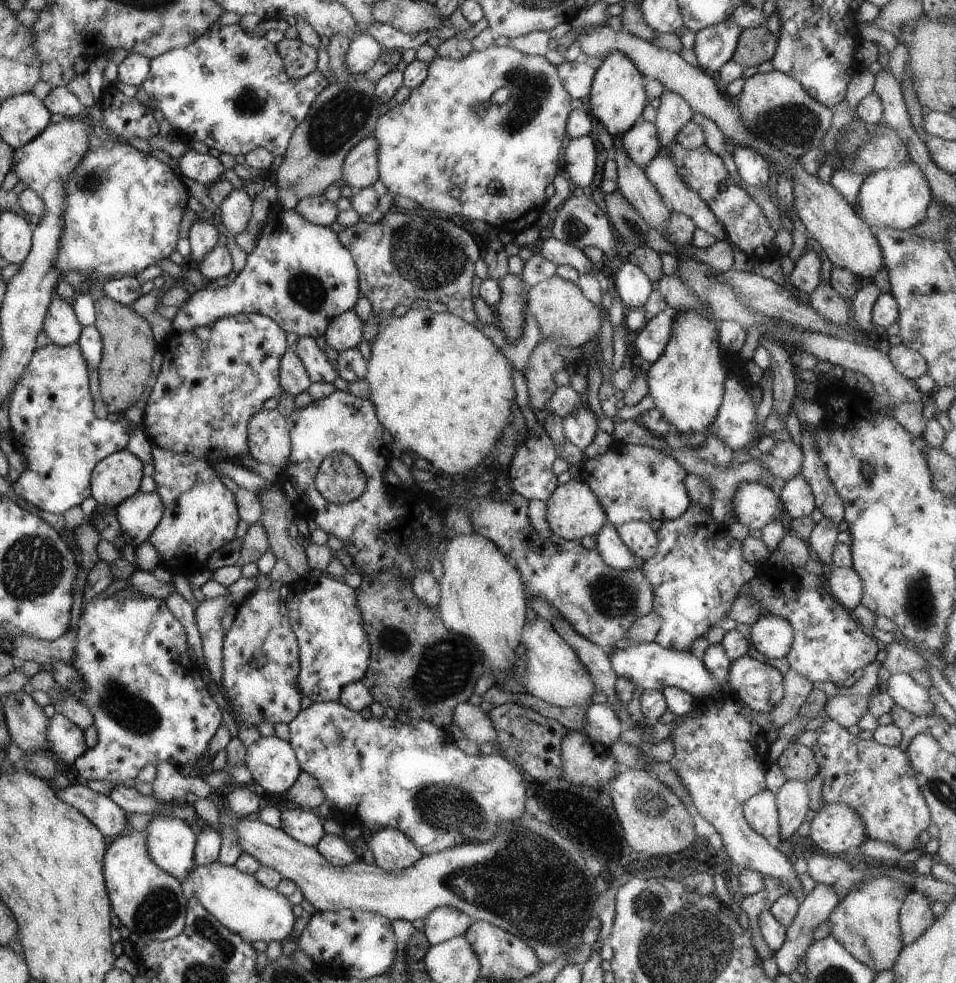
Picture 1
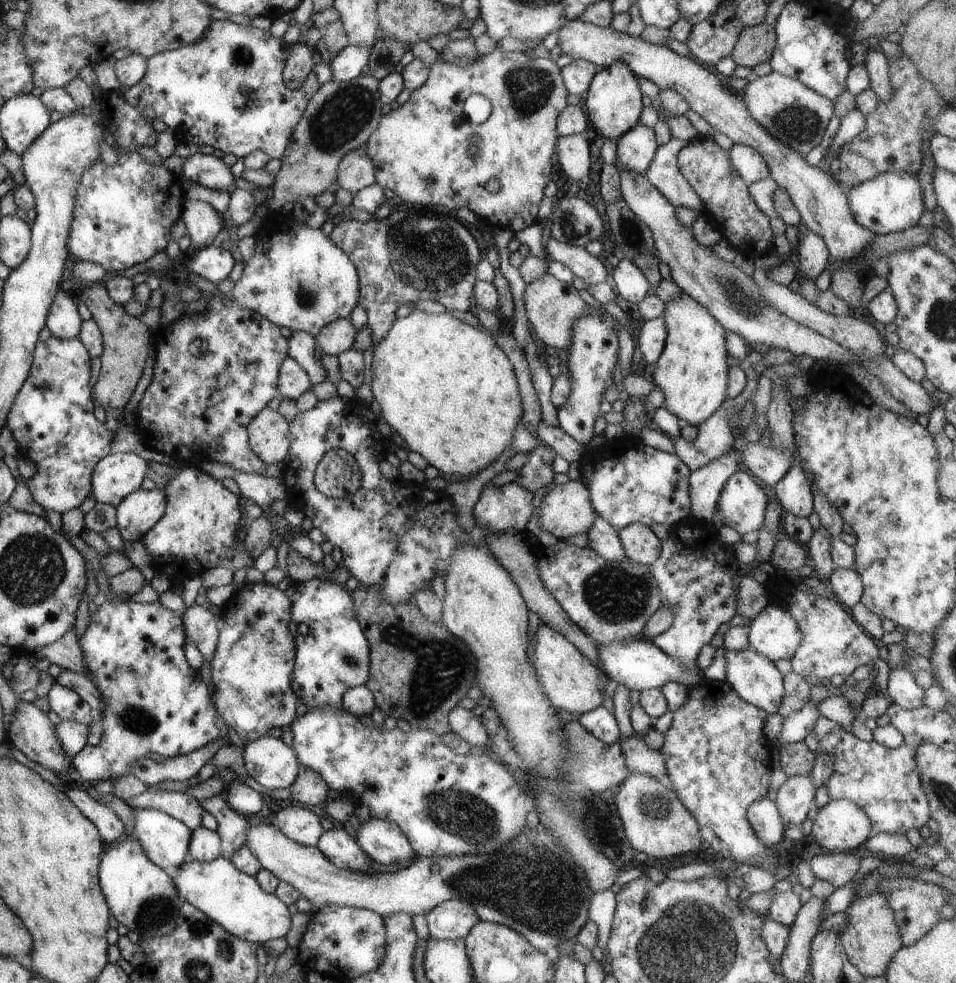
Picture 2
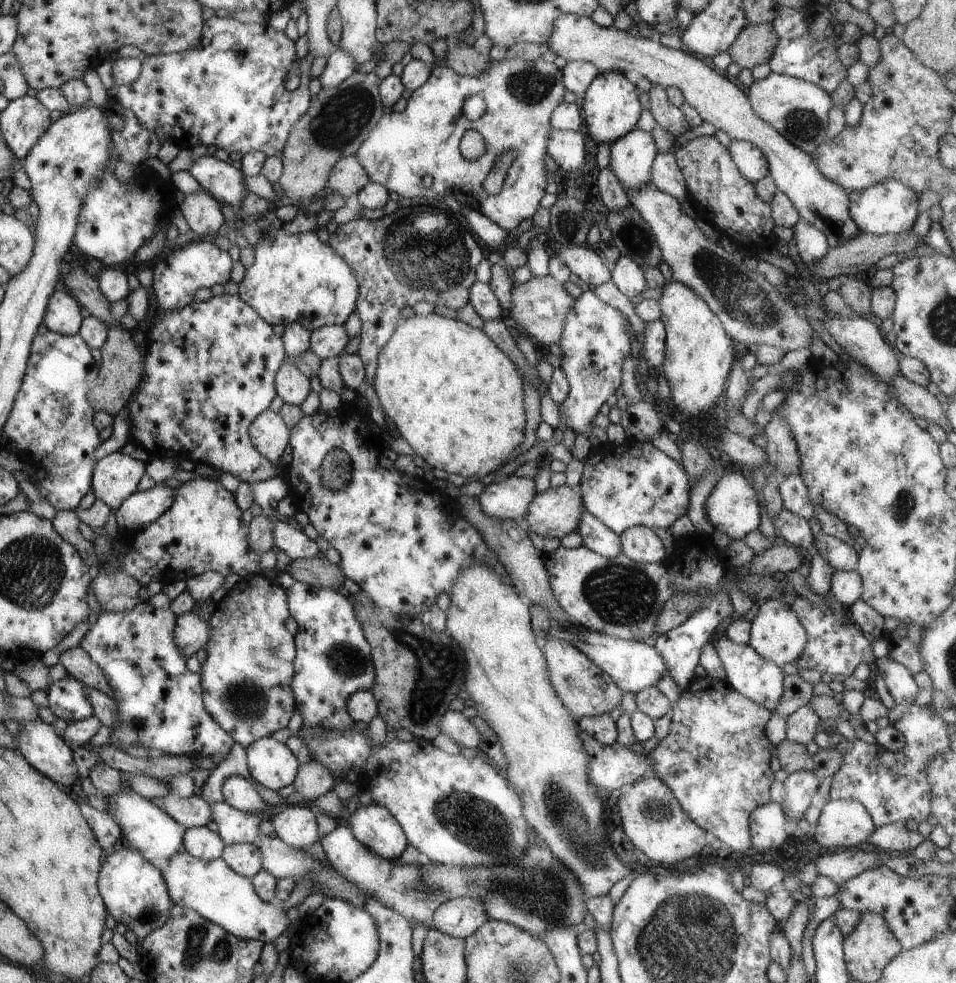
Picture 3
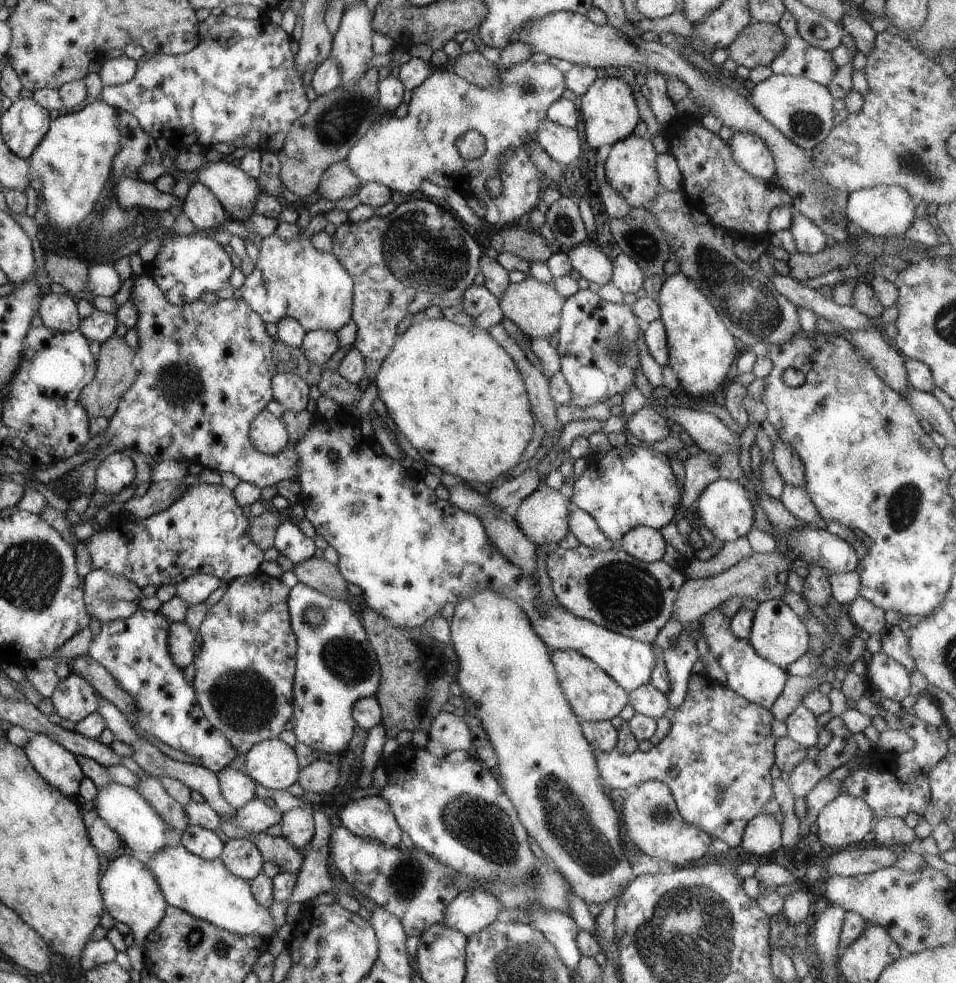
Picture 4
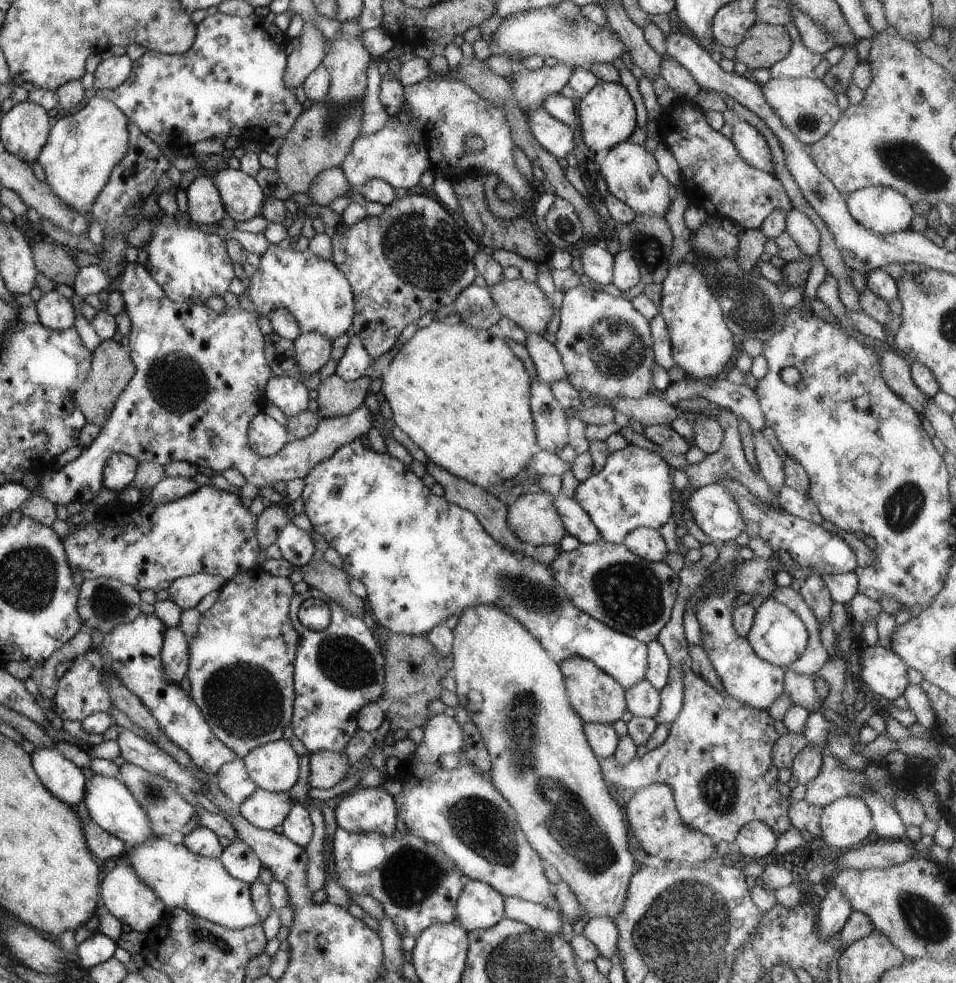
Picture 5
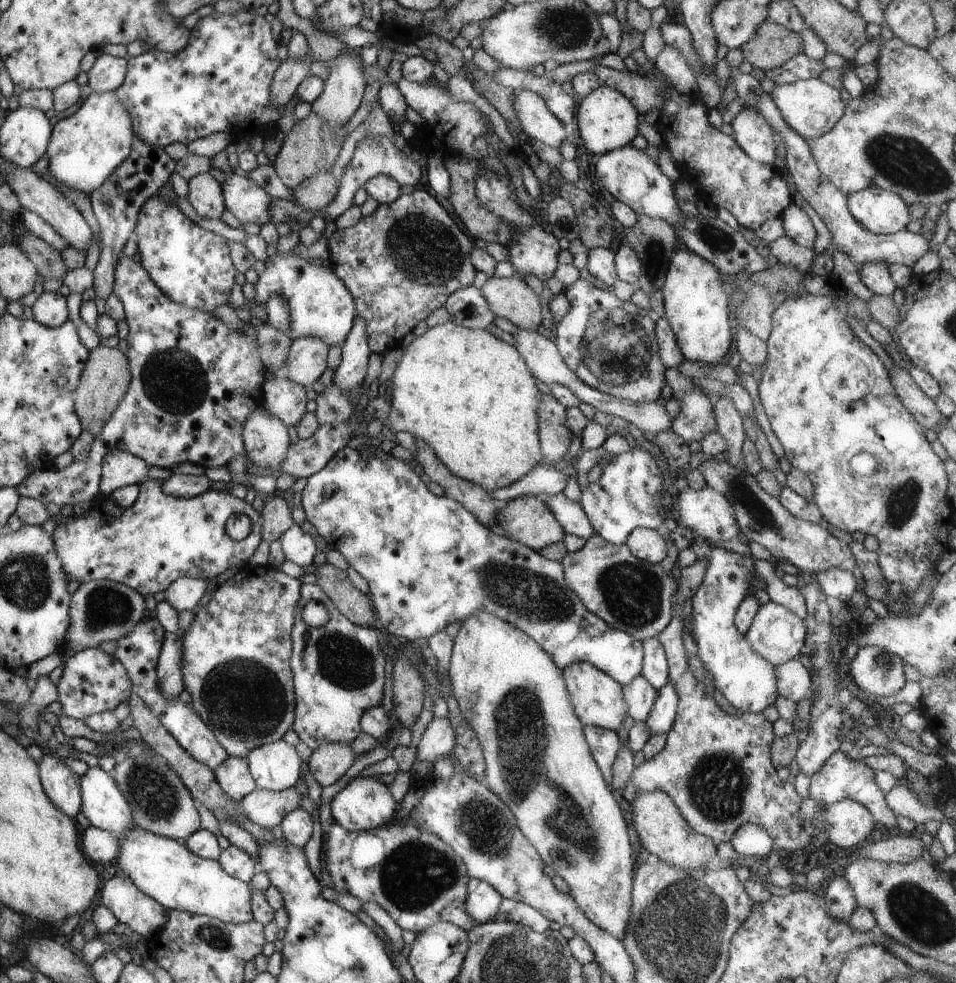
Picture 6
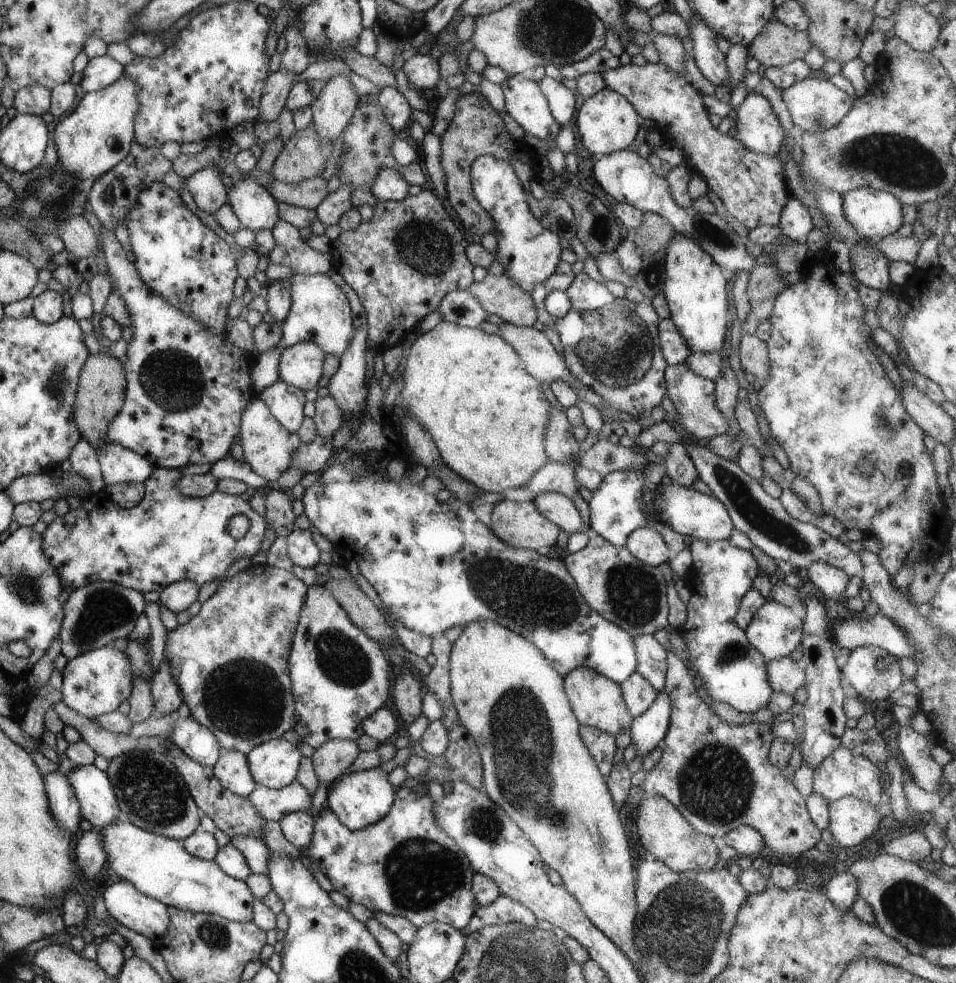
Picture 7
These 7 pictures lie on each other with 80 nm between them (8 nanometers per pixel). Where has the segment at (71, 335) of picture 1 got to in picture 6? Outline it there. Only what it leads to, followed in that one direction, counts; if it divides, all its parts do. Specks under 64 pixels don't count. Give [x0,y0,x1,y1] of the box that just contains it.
[32,291,68,327]

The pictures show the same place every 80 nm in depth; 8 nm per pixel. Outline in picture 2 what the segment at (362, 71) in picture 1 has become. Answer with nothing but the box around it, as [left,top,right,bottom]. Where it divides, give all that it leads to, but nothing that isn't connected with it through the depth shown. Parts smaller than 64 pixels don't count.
[331,44,371,81]

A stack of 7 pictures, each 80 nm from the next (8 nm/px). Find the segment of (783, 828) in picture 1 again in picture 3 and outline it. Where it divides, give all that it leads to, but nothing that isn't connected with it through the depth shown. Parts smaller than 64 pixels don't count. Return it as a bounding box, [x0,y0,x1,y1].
[780,769,821,822]

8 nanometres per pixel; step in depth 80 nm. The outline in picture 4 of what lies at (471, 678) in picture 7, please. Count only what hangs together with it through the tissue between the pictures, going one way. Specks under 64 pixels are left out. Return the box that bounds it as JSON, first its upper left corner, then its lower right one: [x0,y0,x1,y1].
[450,589,632,907]

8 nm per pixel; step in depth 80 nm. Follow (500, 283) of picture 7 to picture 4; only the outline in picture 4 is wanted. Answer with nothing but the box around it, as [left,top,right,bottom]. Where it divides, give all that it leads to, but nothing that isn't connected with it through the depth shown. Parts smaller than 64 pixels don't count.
[499,276,566,340]

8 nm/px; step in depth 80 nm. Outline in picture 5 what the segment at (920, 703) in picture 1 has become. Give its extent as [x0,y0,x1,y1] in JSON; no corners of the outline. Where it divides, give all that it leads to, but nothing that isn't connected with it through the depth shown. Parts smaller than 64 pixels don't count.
[859,644,910,703]

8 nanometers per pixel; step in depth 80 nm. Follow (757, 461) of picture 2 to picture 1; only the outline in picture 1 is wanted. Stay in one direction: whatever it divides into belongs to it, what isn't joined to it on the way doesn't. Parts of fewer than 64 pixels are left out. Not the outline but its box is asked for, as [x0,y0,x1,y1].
[760,440,804,481]

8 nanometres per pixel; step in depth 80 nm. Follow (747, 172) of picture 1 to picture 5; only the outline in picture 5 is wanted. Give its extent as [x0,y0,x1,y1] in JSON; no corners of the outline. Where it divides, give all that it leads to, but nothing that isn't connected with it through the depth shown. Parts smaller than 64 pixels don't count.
[732,120,772,173]

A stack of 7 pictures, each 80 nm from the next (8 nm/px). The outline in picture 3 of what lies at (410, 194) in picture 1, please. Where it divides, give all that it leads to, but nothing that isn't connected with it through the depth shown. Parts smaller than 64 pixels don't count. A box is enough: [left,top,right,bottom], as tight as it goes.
[355,57,567,232]

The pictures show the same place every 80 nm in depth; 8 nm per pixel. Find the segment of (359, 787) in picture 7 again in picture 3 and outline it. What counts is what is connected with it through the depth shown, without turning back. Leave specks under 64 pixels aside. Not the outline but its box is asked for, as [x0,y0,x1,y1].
[349,803,407,860]

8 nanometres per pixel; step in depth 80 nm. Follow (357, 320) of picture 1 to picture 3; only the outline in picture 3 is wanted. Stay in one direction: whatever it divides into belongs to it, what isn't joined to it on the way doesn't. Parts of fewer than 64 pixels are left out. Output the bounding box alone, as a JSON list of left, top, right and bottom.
[309,325,349,361]

